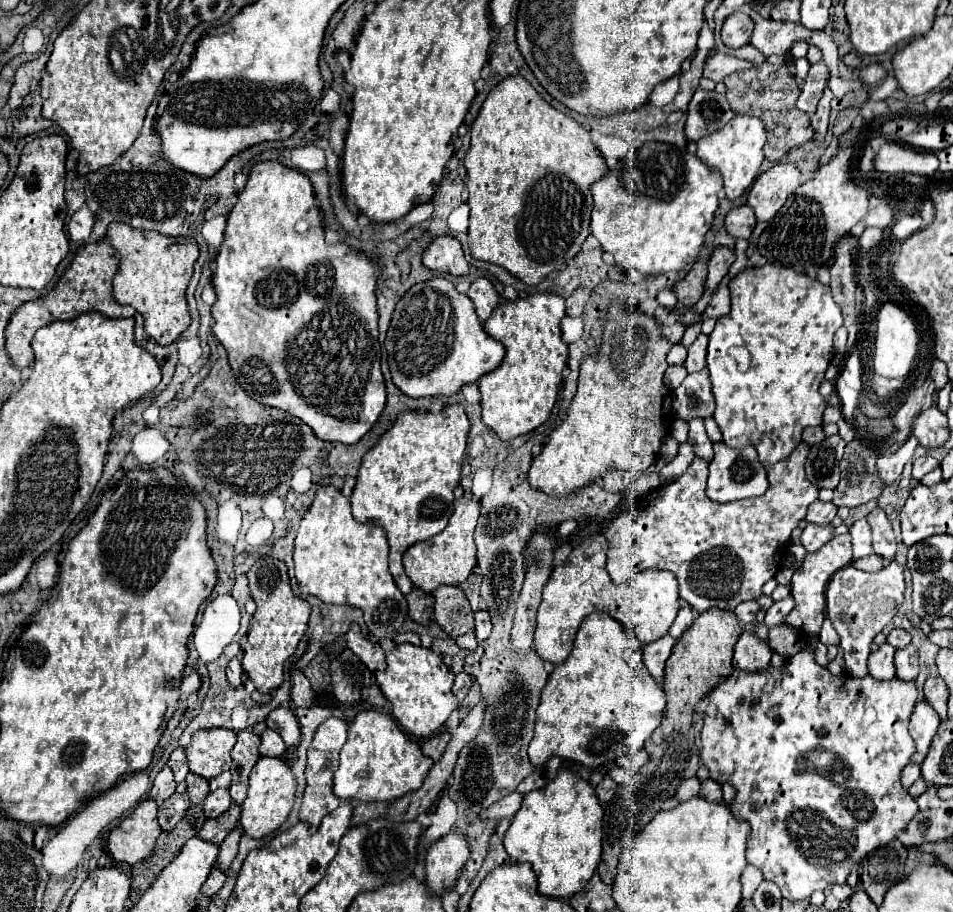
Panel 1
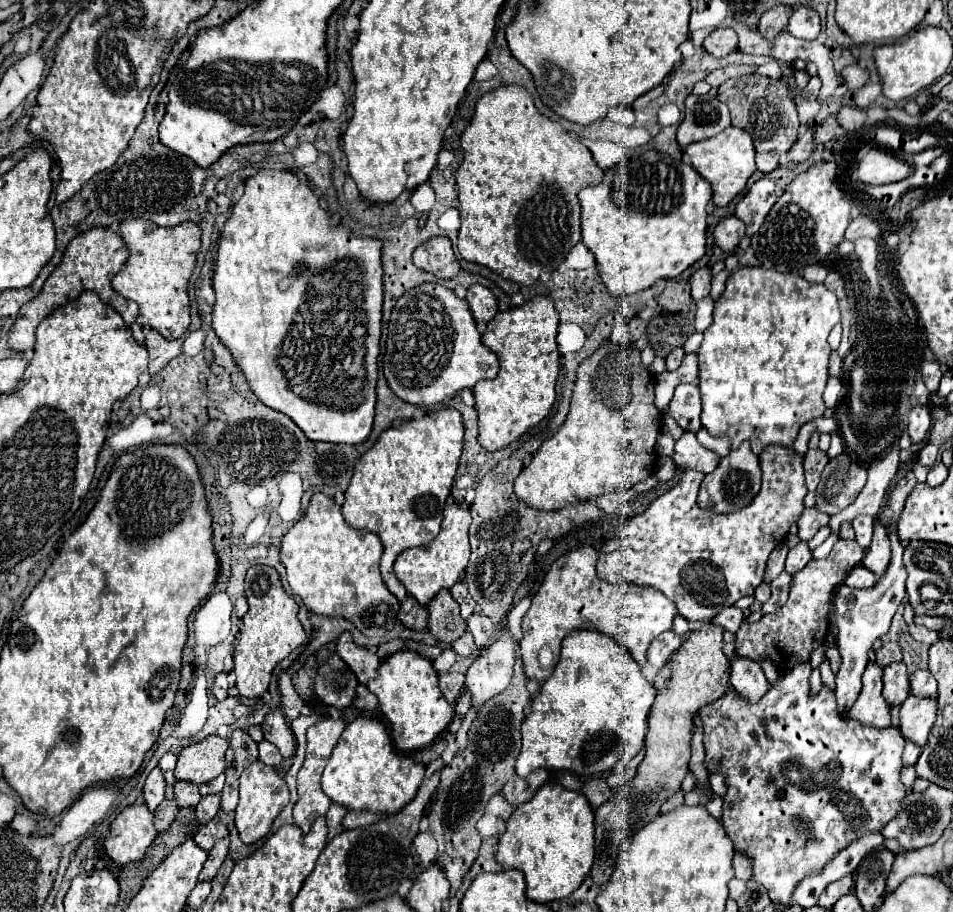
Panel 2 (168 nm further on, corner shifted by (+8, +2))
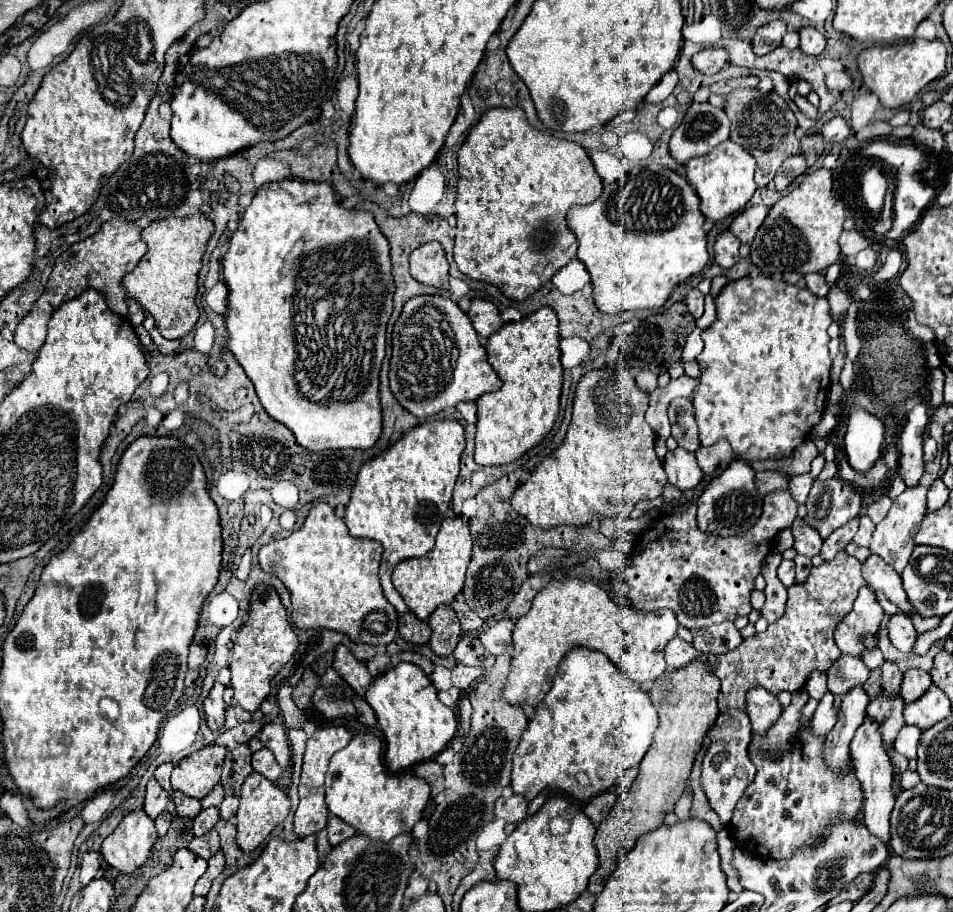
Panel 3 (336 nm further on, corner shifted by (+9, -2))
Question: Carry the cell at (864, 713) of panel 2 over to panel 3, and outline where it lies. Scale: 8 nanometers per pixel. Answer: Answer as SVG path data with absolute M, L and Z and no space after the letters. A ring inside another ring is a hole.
M865 719L865 723L855 731L855 737L851 741L851 757L853 757L855 777L859 779L859 785L863 789L863 825L889 847L889 815L895 803L895 795L891 789L893 767L883 749L879 725L875 725L875 721Z

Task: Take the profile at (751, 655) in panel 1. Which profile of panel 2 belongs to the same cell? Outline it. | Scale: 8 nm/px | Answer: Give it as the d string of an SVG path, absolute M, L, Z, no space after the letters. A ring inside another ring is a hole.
M730 657L730 685L744 697L748 697L748 701L758 701L766 691L768 691L768 681L764 677L764 671L760 667L758 661L748 661L748 657Z

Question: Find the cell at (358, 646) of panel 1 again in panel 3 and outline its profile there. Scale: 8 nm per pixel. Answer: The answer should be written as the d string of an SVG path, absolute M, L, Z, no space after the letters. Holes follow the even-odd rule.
M339 645L337 651L335 651L335 661L333 661L333 669L351 685L351 689L363 697L367 687L371 685L373 677L371 673L367 671L365 663L357 661L355 655L345 647L345 645Z

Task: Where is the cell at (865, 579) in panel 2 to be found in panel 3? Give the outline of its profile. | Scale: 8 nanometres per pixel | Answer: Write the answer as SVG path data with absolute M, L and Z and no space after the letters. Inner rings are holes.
M861 587L859 597L853 605L853 611L837 625L835 643L845 655L863 657L863 637L871 633L879 633L883 625L883 609L877 603L873 591L869 587Z

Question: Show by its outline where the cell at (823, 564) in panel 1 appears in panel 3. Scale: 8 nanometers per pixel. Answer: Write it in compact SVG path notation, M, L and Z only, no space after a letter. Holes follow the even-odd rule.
M839 553L835 561L813 567L803 585L789 587L789 599L781 619L771 623L765 633L745 639L739 649L719 655L719 665L713 667L713 675L721 681L721 691L717 697L719 711L745 711L747 689L755 685L765 687L775 695L781 691L795 693L805 687L811 671L825 673L841 657L841 651L833 641L833 631L839 621L851 613L855 597L863 585L867 583L861 575L861 563L847 553Z

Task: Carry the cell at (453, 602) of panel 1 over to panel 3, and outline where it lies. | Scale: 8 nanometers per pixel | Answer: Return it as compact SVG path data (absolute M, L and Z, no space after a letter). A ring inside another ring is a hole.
M451 605L437 607L427 623L433 631L431 641L429 641L431 651L437 653L439 657L451 655L459 641L459 635L461 635L461 625L459 625L459 619L457 619L455 611L451 609Z

